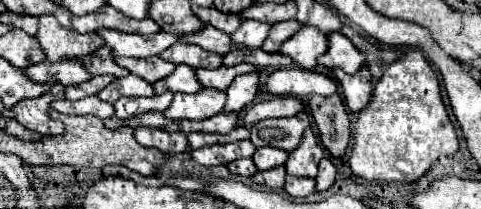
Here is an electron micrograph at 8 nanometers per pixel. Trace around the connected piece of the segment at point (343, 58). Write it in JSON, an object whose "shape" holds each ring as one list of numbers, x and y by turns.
{"shape":[[341,32,329,34,329,52,319,56,319,64,327,68,341,68,347,74,355,74,365,66,365,54,359,52,349,38]]}

